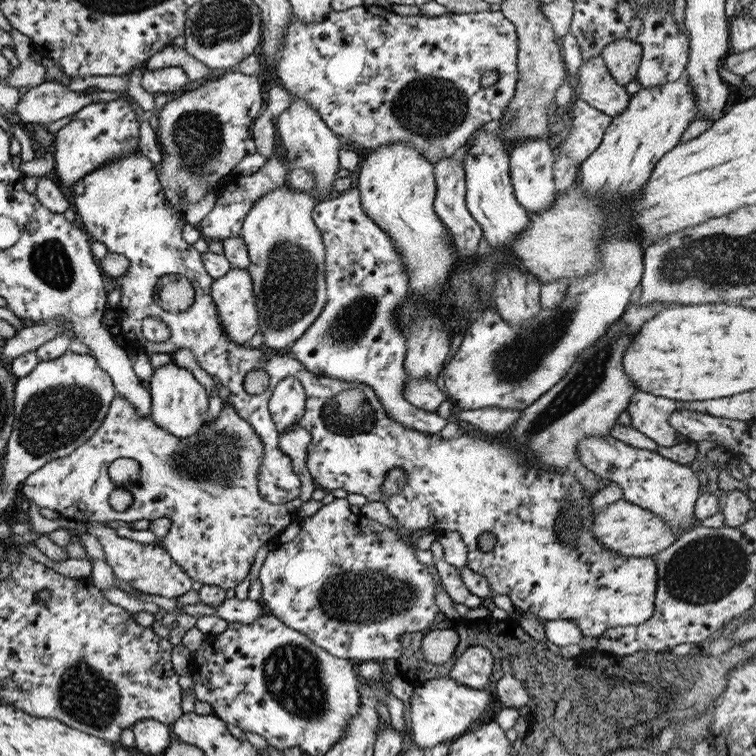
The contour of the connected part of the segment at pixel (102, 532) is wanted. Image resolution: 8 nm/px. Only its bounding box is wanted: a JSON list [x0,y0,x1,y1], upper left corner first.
[86,523,192,599]

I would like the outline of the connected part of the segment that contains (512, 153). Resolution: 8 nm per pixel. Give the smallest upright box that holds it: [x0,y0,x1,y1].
[509,139,559,213]

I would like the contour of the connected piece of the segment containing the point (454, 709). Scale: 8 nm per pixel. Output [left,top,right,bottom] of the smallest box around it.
[406,675,490,748]

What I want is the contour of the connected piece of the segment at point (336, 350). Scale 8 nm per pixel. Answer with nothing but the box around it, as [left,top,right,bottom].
[290,189,448,434]

